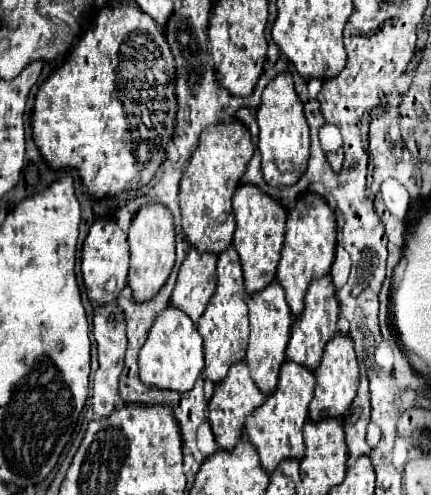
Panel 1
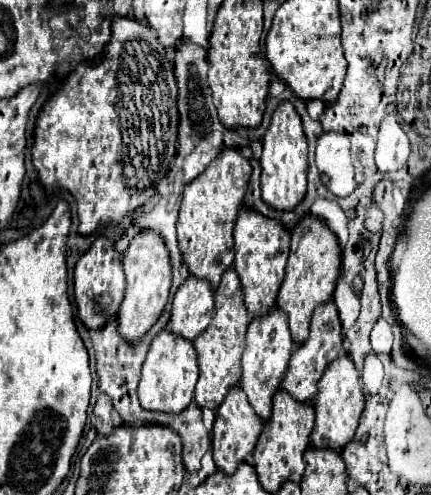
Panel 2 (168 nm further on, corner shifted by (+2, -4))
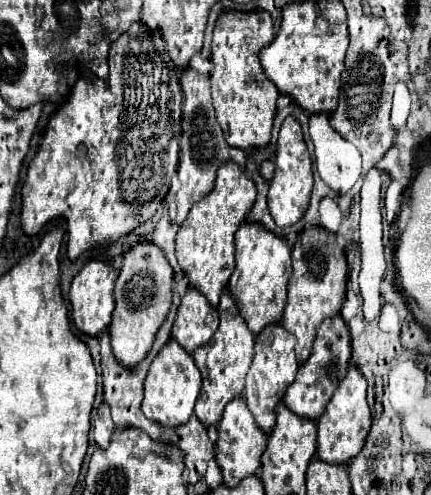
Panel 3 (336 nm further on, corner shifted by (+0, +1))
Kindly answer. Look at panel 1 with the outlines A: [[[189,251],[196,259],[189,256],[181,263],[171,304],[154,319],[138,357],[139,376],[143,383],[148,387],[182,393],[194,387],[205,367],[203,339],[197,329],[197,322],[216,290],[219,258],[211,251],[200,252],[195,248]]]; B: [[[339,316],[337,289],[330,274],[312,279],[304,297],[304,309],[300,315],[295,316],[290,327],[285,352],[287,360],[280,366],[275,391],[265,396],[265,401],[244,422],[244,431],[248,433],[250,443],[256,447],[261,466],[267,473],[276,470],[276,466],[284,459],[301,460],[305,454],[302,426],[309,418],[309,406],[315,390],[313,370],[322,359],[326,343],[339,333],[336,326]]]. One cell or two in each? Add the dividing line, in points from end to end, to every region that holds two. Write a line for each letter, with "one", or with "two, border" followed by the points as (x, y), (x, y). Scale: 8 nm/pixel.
A: two, border (170, 304), (174, 304), (183, 310), (191, 320), (196, 322)
B: two, border (287, 359), (290, 358), (312, 370)

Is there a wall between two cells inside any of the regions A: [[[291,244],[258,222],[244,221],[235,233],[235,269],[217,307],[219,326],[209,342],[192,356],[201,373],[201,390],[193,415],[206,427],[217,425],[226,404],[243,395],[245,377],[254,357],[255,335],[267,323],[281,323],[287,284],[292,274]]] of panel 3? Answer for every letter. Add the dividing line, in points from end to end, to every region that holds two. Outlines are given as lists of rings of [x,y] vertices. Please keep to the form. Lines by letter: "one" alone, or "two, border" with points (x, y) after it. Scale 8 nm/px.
A: two, border (227, 288), (238, 305), (240, 315), (245, 324), (254, 335)

